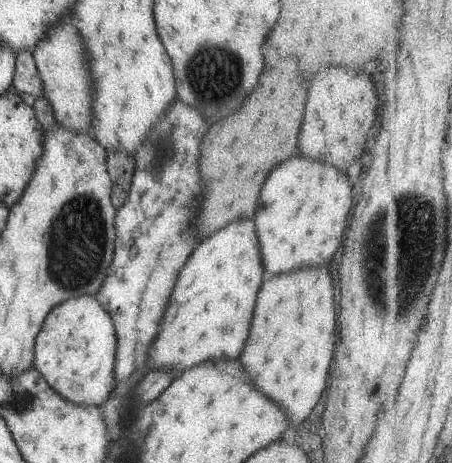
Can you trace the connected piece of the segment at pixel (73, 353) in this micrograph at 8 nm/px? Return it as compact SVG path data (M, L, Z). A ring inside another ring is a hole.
M79 296L57 304L36 334L31 367L65 400L85 406L101 406L115 386L115 330L93 296Z

